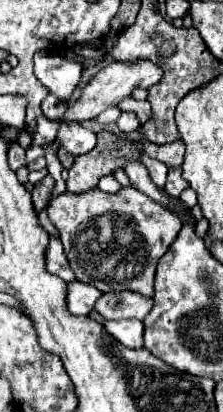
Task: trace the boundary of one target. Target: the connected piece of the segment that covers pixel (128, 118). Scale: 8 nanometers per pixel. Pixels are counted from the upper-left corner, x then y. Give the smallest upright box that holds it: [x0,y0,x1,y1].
[116,113,140,131]

